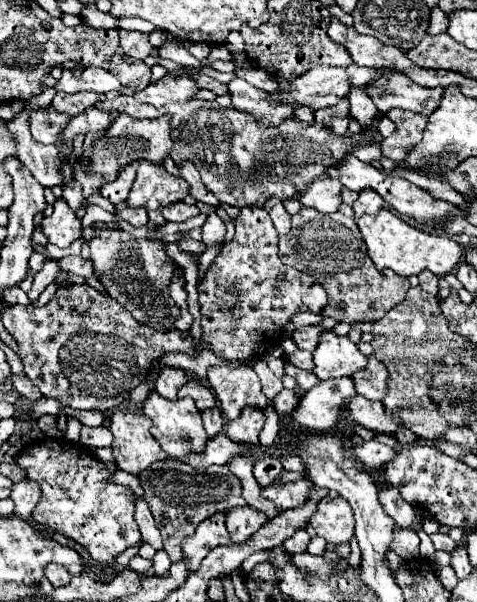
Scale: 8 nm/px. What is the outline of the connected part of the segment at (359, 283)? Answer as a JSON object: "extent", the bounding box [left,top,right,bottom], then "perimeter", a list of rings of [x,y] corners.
{"extent":[279,208,409,322],"perimeter":[[[301,208],[293,216],[289,234],[279,236],[279,258],[291,268],[311,274],[327,290],[329,302],[321,314],[337,322],[375,322],[403,302],[409,290],[407,278],[401,278],[391,270],[379,272],[371,264],[355,218],[347,218],[341,212],[319,214],[317,210]]]}

